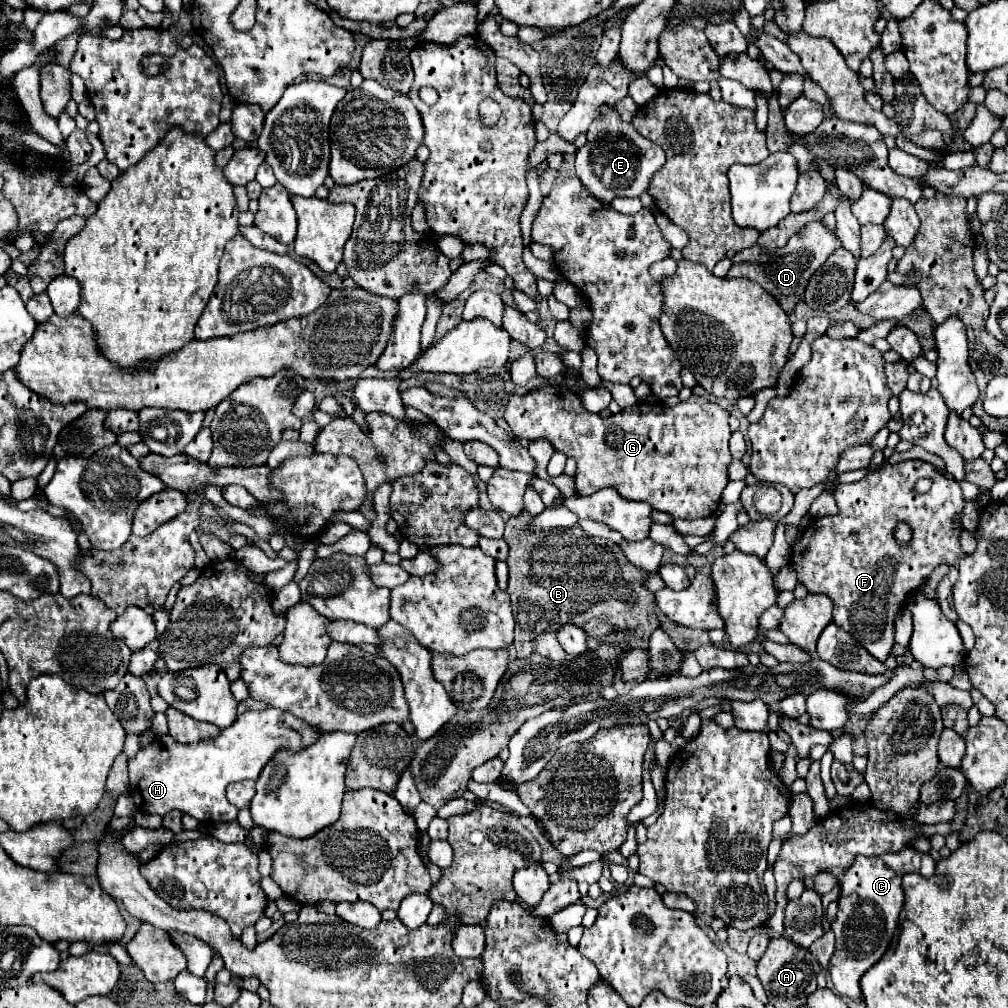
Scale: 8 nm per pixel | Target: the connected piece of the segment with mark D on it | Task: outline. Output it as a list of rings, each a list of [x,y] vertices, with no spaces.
[[[814,222],[814,224],[808,224],[806,228],[802,228],[802,232],[794,234],[784,248],[778,248],[766,264],[764,262],[738,262],[728,272],[728,278],[742,276],[742,278],[758,282],[764,290],[768,290],[776,298],[776,302],[782,306],[782,310],[790,316],[790,314],[794,314],[796,304],[804,300],[804,292],[806,292],[808,282],[814,276],[814,272],[838,248],[836,242],[838,242],[838,238],[822,222]]]

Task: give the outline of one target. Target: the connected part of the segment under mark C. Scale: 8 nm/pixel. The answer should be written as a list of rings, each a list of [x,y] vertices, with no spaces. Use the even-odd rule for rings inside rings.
[[[906,848],[906,852],[886,854],[886,856],[856,856],[852,868],[846,870],[842,878],[842,894],[838,898],[838,914],[832,924],[836,934],[836,952],[828,962],[828,972],[834,988],[840,996],[852,1000],[862,998],[860,978],[886,954],[892,936],[898,926],[898,916],[904,906],[902,874],[916,872],[922,876],[932,876],[936,862],[930,854],[922,854],[916,848]]]

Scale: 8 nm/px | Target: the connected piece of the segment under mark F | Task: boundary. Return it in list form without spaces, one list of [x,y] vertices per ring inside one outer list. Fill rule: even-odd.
[[[904,460],[898,464],[882,464],[858,482],[840,484],[836,488],[836,504],[836,516],[814,518],[802,532],[802,538],[792,546],[792,564],[798,572],[798,582],[802,582],[810,592],[820,592],[832,598],[834,622],[850,632],[874,658],[884,662],[894,646],[894,618],[906,606],[908,596],[920,588],[938,564],[948,562],[952,566],[960,556],[952,518],[964,508],[964,496],[956,480],[948,480],[938,474],[928,462]],[[926,476],[932,478],[932,488],[926,494],[916,494],[914,484]],[[900,520],[906,520],[914,530],[914,540],[908,548],[898,548],[894,544],[892,532]]]

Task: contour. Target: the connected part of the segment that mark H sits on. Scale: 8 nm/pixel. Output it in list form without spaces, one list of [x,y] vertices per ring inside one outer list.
[[[266,708],[266,710],[248,710],[240,714],[240,718],[234,720],[232,726],[220,730],[218,736],[192,742],[192,744],[180,744],[172,736],[162,734],[156,736],[148,746],[140,748],[138,754],[128,762],[128,776],[130,776],[130,796],[134,798],[134,804],[140,812],[146,814],[158,814],[164,816],[170,810],[182,810],[196,820],[204,824],[214,824],[214,822],[232,822],[238,814],[238,810],[226,800],[226,786],[230,782],[240,782],[246,778],[258,778],[262,766],[274,756],[278,748],[288,748],[288,750],[300,750],[306,748],[318,738],[318,730],[310,728],[304,720],[298,720],[296,716],[290,716],[290,712],[282,712],[278,708]]]

